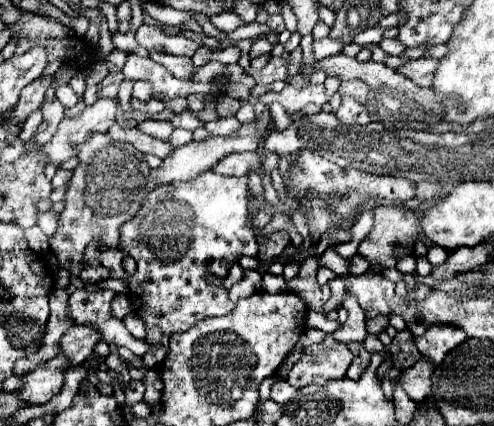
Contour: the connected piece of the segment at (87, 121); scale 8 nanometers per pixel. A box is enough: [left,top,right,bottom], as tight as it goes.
[44,98,116,166]

